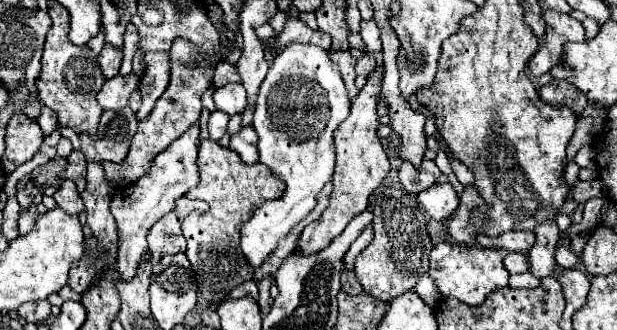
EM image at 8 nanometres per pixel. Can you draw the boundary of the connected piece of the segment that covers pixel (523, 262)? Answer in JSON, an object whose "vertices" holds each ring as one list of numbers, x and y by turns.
{"vertices":[[508,253,504,257,504,267,508,273,526,273,528,271,528,255,526,253]]}

